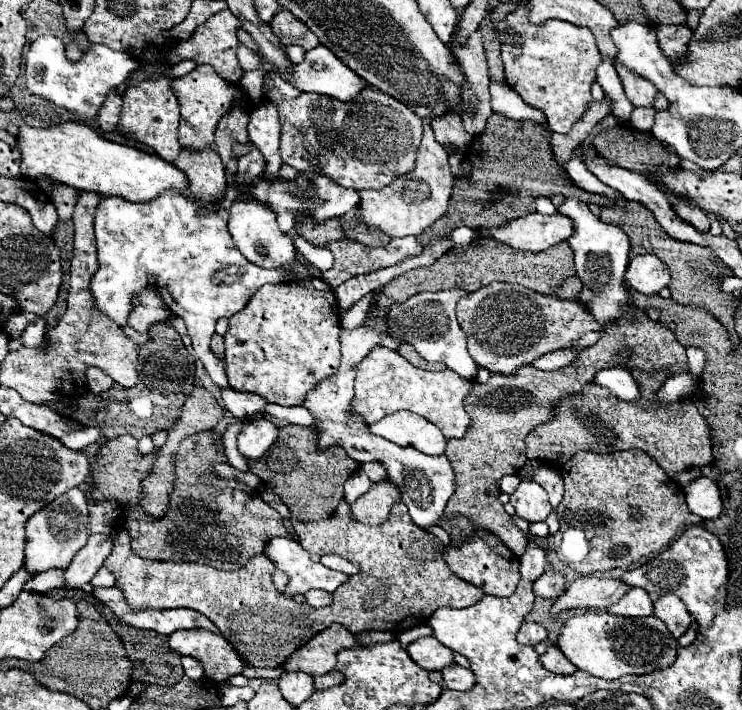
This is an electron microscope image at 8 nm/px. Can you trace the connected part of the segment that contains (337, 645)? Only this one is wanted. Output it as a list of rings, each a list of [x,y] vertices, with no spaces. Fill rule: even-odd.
[[[335,623],[335,629],[327,627],[325,631],[315,635],[313,641],[309,641],[301,649],[297,649],[287,659],[283,669],[285,671],[303,671],[303,673],[317,677],[317,675],[323,675],[323,673],[329,673],[331,669],[335,669],[337,653],[341,649],[357,649],[361,645],[363,643],[359,639],[355,639],[355,635],[347,627]]]

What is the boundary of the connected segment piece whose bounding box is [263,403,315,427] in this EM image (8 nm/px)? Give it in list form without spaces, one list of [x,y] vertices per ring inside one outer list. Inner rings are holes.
[[[267,403],[265,413],[279,419],[281,423],[297,423],[297,425],[307,425],[311,427],[315,423],[313,415],[305,407],[279,407],[275,403]]]

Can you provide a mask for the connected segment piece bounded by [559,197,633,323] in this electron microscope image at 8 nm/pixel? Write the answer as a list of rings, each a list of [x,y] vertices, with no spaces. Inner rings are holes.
[[[565,197],[563,205],[559,211],[567,217],[573,219],[575,223],[575,235],[567,241],[575,253],[575,267],[577,267],[577,277],[583,281],[583,291],[579,293],[579,301],[589,305],[591,313],[595,315],[597,321],[607,321],[613,323],[625,315],[625,307],[629,305],[627,311],[633,311],[629,303],[629,293],[623,289],[625,281],[625,269],[629,263],[629,237],[615,225],[607,225],[601,219],[597,219],[587,203],[583,203],[577,197]]]

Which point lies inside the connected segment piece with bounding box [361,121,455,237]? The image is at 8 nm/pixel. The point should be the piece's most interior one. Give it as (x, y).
(410, 204)

